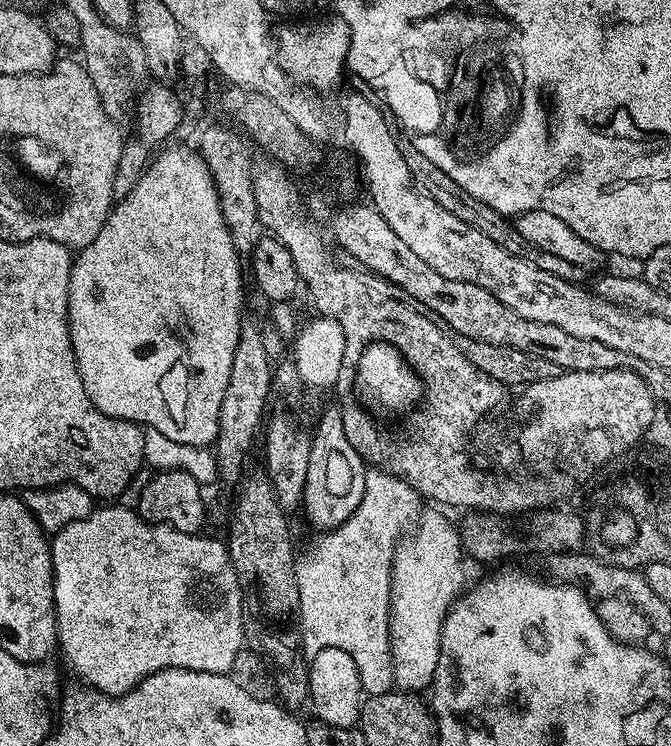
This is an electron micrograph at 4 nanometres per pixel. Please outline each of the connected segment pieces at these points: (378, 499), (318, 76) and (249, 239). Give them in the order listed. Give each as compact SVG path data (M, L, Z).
M369 467L364 473L364 493L358 510L342 526L316 534L312 545L296 557L296 581L300 599L300 634L305 657L311 658L327 647L346 650L358 668L365 697L393 691L392 669L392 563L396 545L420 519L422 497L402 478L383 468Z
M332 14L325 20L312 19L316 18L308 18L303 22L281 23L284 25L280 29L277 27L274 32L276 55L280 58L282 70L297 84L312 90L336 88L340 79L346 76L350 52L350 23L338 14Z
M212 122L204 135L204 144L199 154L207 162L210 174L214 178L214 186L218 190L218 198L220 199L222 218L230 230L236 251L248 254L260 241L262 225L258 218L258 206L254 202L252 156L248 153L247 146L244 145L245 137L235 127L232 128Z

